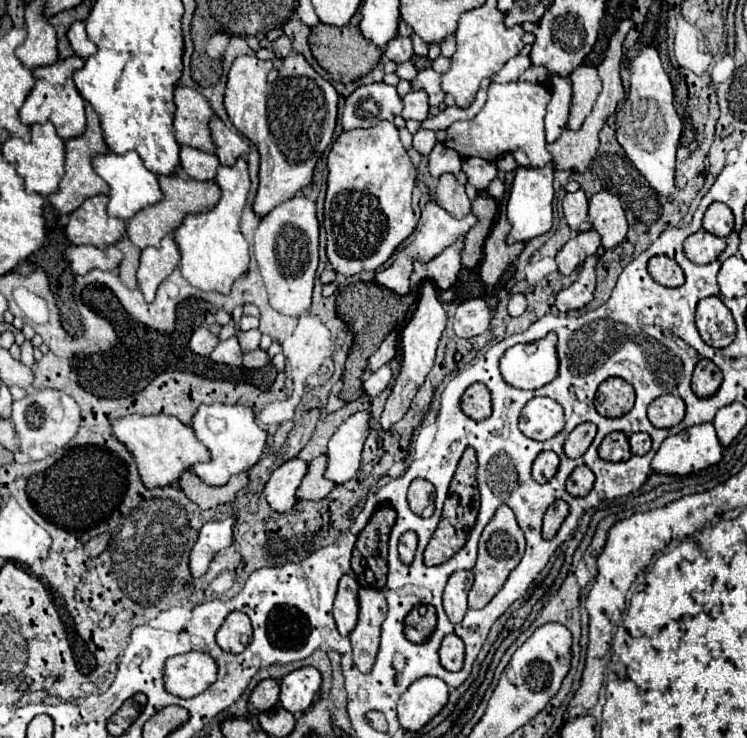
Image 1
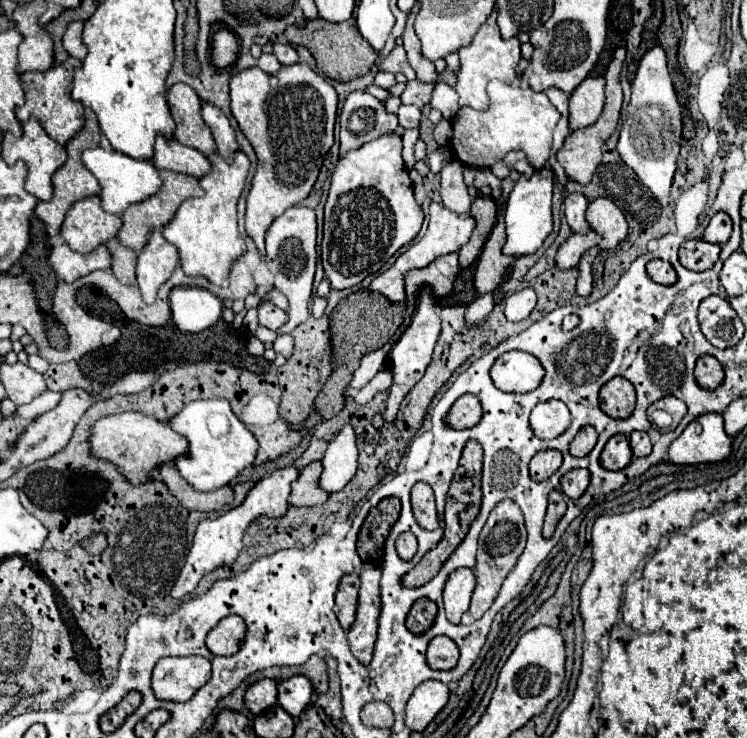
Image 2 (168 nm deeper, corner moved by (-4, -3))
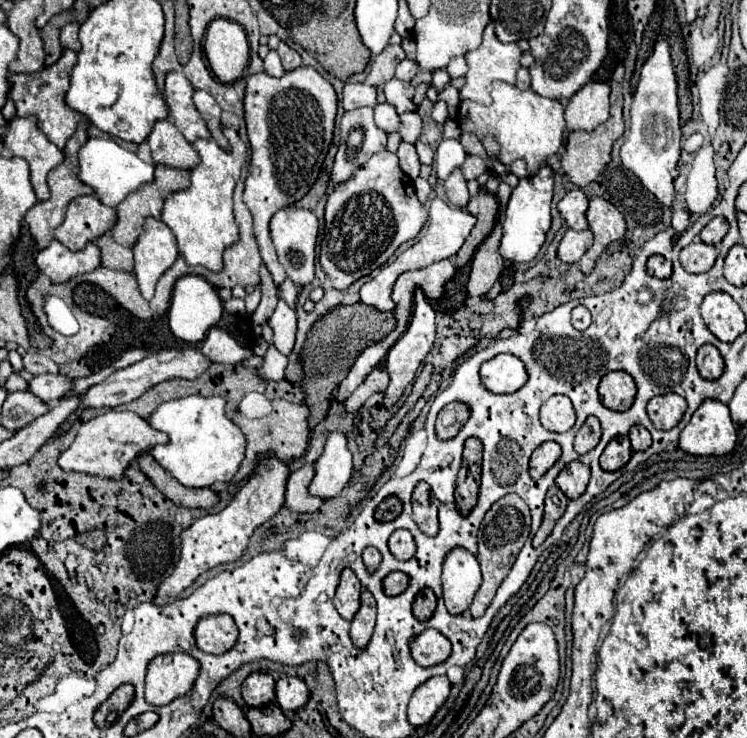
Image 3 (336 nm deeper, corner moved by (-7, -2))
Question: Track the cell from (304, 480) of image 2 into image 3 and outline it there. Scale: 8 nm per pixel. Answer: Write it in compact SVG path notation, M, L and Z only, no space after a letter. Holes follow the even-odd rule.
M304 465L298 471L290 473L286 485L286 507L294 513L312 513L322 505L320 497L308 493L308 487L314 479L316 471L312 465Z

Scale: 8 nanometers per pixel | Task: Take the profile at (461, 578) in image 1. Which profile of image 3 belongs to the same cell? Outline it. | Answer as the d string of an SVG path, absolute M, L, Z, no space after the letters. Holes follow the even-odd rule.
M452 549L444 561L442 583L448 613L462 615L470 607L482 583L482 573L476 557L466 549Z

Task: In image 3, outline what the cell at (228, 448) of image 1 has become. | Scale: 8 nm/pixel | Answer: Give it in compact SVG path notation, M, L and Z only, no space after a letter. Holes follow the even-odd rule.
M190 395L184 399L174 399L162 403L152 415L150 425L158 431L168 433L170 441L166 445L152 447L152 457L168 469L186 487L210 487L214 483L230 481L246 451L246 439L240 427L226 417L226 401L222 397L202 397Z

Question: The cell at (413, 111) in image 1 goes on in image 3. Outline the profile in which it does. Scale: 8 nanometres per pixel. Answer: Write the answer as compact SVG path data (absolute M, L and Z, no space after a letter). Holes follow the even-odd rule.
M406 111L404 115L400 115L400 129L398 133L402 135L404 141L408 143L416 143L420 133L422 133L422 119L416 111Z

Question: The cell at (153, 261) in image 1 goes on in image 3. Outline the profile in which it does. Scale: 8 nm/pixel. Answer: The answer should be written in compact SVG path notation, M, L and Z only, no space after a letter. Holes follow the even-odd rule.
M148 217L144 223L144 233L138 237L132 251L136 261L134 275L138 279L142 297L148 301L154 295L160 275L178 259L176 237L162 221Z

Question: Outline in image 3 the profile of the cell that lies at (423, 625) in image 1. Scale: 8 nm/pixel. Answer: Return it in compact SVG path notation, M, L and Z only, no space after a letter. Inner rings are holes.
M424 589L424 591L420 591L420 593L416 595L414 605L412 605L412 613L414 613L414 617L420 619L420 621L426 621L426 619L432 617L434 609L436 609L436 597L434 597L432 589Z

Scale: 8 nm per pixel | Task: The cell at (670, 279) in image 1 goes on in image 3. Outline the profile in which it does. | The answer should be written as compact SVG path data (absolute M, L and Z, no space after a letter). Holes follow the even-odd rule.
M652 255L648 259L648 273L658 279L668 279L672 275L672 263L662 255Z

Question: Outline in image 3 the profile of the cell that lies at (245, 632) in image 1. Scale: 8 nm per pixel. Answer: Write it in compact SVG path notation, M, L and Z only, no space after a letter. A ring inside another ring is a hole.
M210 615L196 625L196 645L204 653L220 655L236 645L238 631L230 615Z

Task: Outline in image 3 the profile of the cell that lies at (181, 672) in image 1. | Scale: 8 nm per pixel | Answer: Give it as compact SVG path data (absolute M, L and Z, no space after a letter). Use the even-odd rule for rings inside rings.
M188 653L154 657L146 673L146 701L152 705L168 705L184 697L192 689L192 683L196 683L198 673L200 663Z

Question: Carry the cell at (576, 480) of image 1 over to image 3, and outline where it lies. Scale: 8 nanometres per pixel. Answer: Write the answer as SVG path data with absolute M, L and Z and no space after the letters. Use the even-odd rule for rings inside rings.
M572 461L560 471L556 483L568 499L578 499L588 487L588 479L590 479L590 467L580 461Z

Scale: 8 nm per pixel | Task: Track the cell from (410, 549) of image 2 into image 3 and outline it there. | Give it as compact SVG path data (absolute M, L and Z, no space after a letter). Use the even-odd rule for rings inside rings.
M406 529L394 531L392 537L390 537L390 541L388 541L388 545L390 545L392 555L396 559L400 559L400 561L408 561L416 553L416 541L414 541L412 533L406 531Z

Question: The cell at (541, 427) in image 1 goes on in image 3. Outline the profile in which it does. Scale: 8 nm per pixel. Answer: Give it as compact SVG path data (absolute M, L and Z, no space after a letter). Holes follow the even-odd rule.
M552 395L540 409L540 423L554 433L568 431L576 421L572 401L566 395Z

